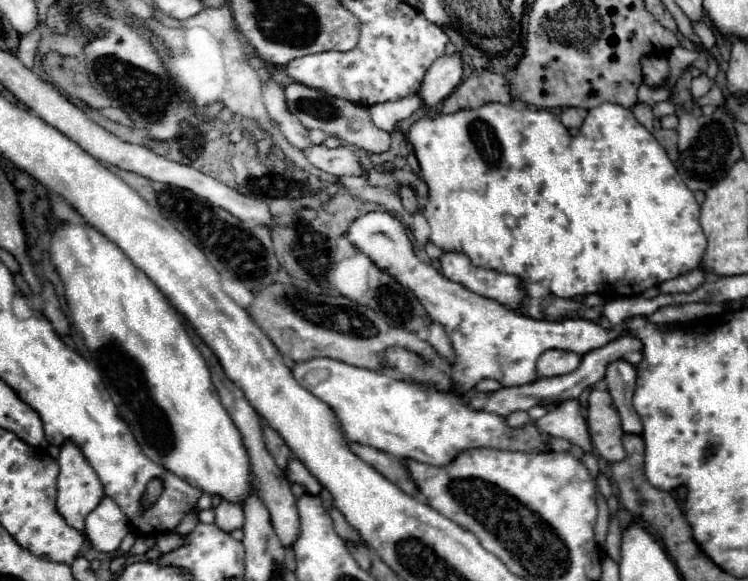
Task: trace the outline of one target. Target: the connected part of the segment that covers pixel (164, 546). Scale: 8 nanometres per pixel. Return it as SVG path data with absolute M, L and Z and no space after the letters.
M170 531L170 533L162 533L162 535L156 537L156 549L158 549L160 553L168 553L168 551L180 547L182 541L184 541L184 539L178 537L174 531Z

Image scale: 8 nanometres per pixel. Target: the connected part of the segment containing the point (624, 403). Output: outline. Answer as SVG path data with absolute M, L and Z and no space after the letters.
M624 359L612 361L606 367L604 381L608 383L608 391L620 413L622 429L626 433L642 433L642 421L632 407L632 395L636 389L636 367Z

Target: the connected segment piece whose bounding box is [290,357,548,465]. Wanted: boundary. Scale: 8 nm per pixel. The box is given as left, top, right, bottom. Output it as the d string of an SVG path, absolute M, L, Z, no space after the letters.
M326 357L292 363L290 371L304 389L330 405L346 439L368 443L370 447L376 447L398 459L446 465L456 453L474 447L548 451L544 443L546 435L540 433L534 423L526 425L524 429L510 429L504 417L464 407L460 397L454 393L440 393L422 383L408 383L388 371L354 367Z

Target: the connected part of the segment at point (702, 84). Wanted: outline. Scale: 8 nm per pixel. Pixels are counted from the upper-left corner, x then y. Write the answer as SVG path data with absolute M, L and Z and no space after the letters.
M694 79L691 88L692 95L694 97L702 97L702 95L706 95L710 91L712 85L714 85L712 79Z

